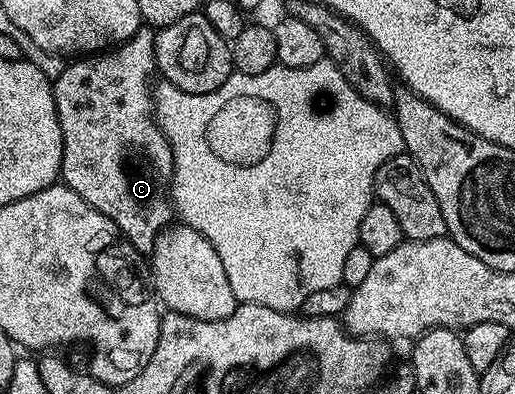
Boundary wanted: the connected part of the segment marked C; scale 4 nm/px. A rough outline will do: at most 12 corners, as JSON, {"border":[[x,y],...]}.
{"border":[[156,39],[54,80],[63,184],[141,255],[174,221]]}

